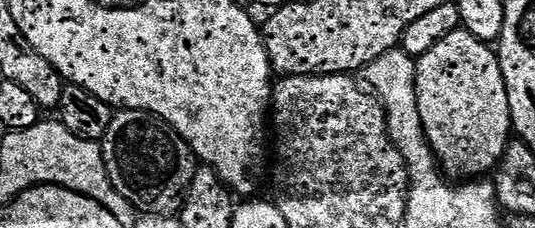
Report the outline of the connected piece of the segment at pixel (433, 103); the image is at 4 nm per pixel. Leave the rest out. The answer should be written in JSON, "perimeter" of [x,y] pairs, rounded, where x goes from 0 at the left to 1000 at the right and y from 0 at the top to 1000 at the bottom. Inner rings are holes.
{"perimeter":[[[867,127],[836,145],[796,241],[778,263],[772,421],[779,439],[779,535],[787,548],[794,623],[834,772],[854,794],[884,794],[907,776],[942,689],[944,623],[951,592],[955,610],[955,544],[936,289],[920,202],[901,189]]]}

